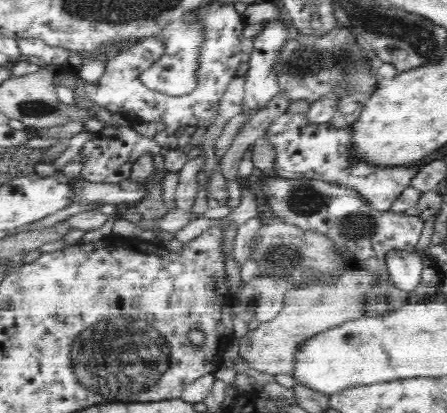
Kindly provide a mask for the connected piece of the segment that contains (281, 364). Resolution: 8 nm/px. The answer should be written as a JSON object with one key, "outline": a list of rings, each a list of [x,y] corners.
{"outline":[[[348,268],[340,279],[332,283],[316,282],[288,290],[284,306],[277,315],[238,339],[238,356],[249,368],[261,374],[290,374],[293,370],[293,352],[303,340],[364,315],[364,292],[371,284],[375,281],[369,273]]]}

